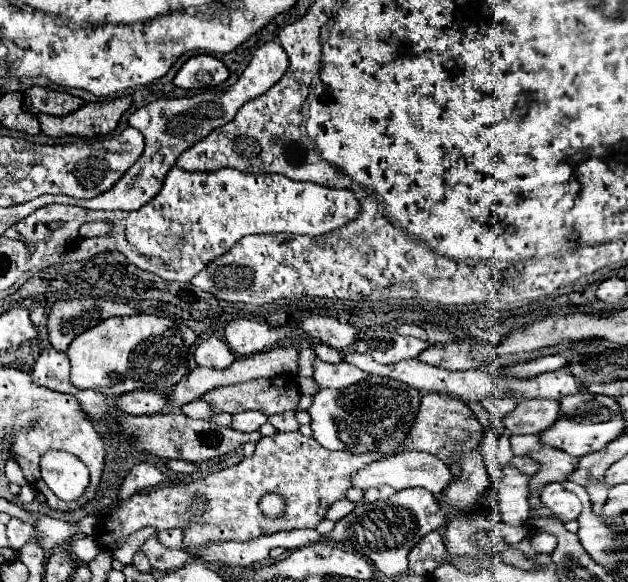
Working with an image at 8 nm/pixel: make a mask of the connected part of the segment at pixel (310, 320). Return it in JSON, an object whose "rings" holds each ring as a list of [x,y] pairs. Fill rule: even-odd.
{"rings":[[[310,315],[298,319],[298,325],[312,339],[318,339],[334,349],[346,349],[356,341],[358,331],[352,325],[342,325],[328,315]]]}

